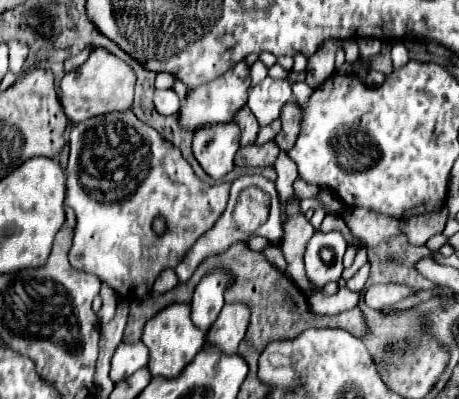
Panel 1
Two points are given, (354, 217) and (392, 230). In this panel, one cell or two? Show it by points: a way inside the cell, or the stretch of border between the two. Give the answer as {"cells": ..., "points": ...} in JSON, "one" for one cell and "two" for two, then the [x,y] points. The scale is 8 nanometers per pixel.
{"cells":"one","points":[[371,222]]}

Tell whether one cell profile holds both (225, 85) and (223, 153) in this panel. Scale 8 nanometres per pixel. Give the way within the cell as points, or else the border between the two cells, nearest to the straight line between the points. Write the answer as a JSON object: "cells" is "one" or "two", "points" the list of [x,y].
{"cells":"two","points":[[193,133],[197,133],[197,131],[204,130],[205,127],[215,127],[218,124],[229,124],[231,121],[234,121]]}

